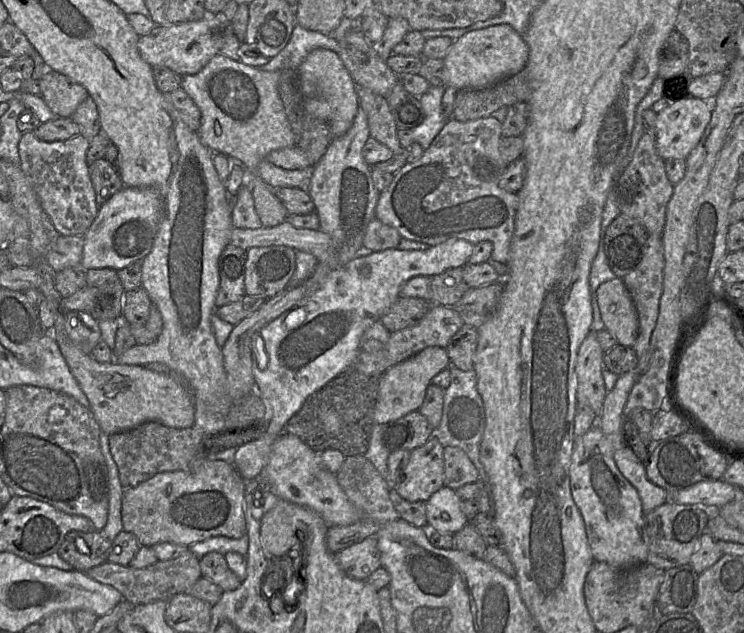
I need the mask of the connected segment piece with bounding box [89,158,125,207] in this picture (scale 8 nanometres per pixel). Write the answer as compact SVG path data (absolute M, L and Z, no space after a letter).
M106 158L92 162L89 172L99 207L125 186L119 172Z

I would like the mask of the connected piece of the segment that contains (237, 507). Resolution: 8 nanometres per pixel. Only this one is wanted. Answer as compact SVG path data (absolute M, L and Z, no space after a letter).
M197 458L189 471L169 471L154 475L136 487L126 488L122 500L122 522L126 532L133 533L141 546L169 542L190 545L214 536L238 539L246 533L244 512L245 480L235 466L224 460Z

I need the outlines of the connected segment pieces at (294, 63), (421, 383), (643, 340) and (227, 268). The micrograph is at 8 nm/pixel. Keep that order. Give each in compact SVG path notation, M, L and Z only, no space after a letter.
M296 24L288 44L271 61L261 67L262 71L297 70L308 54L317 48L340 53L339 42L328 34L312 31Z
M430 346L392 366L379 377L379 391L374 410L374 423L387 424L420 409L431 379L448 368L450 359L446 348Z
M649 234L644 246L644 253L641 261L630 273L622 278L633 300L638 315L638 337L632 346L638 358L648 350L650 338L656 326L659 315L660 298L663 291L664 267L665 259L662 236Z
M228 245L221 253L219 266L219 289L215 307L241 300L245 293L247 250Z

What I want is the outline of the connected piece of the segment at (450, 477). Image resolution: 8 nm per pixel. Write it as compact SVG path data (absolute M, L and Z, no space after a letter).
M445 446L443 458L444 486L456 490L465 484L478 482L478 470L461 448Z

